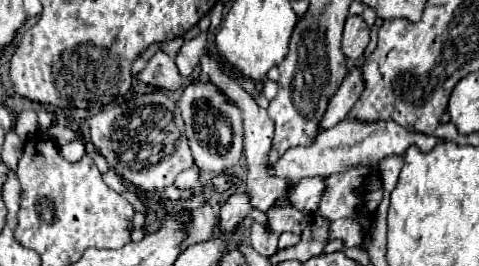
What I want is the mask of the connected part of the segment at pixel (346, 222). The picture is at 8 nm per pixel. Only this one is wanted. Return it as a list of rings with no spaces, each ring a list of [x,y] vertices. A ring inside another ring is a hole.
[[[355,217],[349,219],[337,219],[331,223],[331,235],[329,239],[343,239],[345,247],[355,247],[363,243],[363,235],[365,229],[361,227],[361,223]]]

